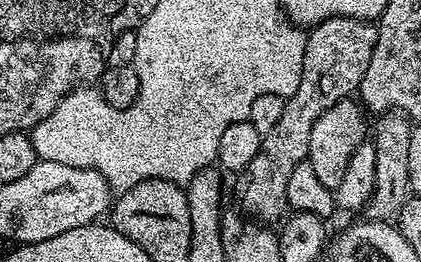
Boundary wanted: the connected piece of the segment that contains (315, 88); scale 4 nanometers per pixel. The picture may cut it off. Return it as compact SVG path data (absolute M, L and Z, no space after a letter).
M330 17L306 34L302 42L305 59L297 91L284 100L281 119L277 119L274 127L269 127L269 131L263 134L261 147L257 155L253 155L249 167L242 169L234 178L235 197L240 205L238 208L244 214L263 223L272 223L275 220L278 222L288 212L285 187L289 187L289 174L297 167L297 163L307 160L313 123L317 123L317 119L329 107L338 101L348 100L353 91L358 90L376 43L376 26L352 17Z

